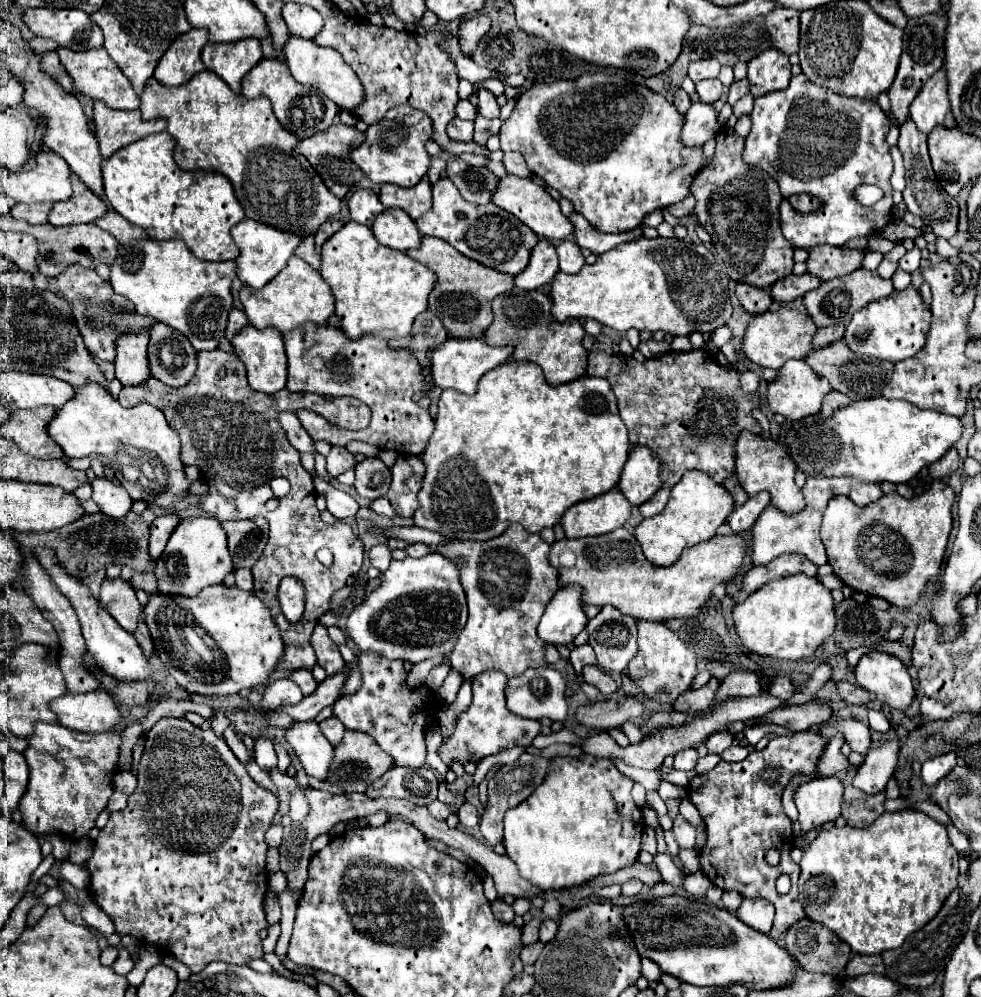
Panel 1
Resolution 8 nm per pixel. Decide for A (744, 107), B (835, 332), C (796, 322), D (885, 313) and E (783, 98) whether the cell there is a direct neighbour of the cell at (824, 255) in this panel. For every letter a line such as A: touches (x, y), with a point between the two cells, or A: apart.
A: apart
B: apart
C: apart
D: apart
E: touches (827, 243)

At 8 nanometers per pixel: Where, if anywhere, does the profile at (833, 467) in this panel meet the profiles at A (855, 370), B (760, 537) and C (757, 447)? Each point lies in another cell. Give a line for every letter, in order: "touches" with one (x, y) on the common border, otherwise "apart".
A: touches (867, 398)
B: touches (846, 476)
C: touches (790, 455)

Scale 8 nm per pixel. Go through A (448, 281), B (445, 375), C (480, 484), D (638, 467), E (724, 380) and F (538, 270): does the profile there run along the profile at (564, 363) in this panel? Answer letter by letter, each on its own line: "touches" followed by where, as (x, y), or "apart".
A: touches (492, 309)
B: touches (499, 346)
C: touches (543, 372)
D: apart
E: touches (587, 362)
F: touches (526, 290)

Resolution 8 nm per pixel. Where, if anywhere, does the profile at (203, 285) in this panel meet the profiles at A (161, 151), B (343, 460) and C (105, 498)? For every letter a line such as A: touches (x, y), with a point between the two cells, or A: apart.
A: touches (191, 250)
B: apart
C: apart

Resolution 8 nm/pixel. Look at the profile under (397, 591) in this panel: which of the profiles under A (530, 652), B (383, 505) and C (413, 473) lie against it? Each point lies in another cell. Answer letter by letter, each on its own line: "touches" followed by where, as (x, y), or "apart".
A: touches (464, 594)
B: apart
C: apart

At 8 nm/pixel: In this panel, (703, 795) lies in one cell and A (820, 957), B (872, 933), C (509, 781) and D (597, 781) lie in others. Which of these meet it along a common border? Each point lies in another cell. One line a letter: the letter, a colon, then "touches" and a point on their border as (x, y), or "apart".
A: touches (791, 926)
B: touches (798, 891)
C: apart
D: apart

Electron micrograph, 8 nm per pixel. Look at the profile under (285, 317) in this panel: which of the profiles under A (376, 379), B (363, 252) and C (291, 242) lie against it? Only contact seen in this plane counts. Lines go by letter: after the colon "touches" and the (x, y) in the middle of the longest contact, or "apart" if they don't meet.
A: touches (305, 323)
B: touches (330, 288)
C: touches (270, 279)

